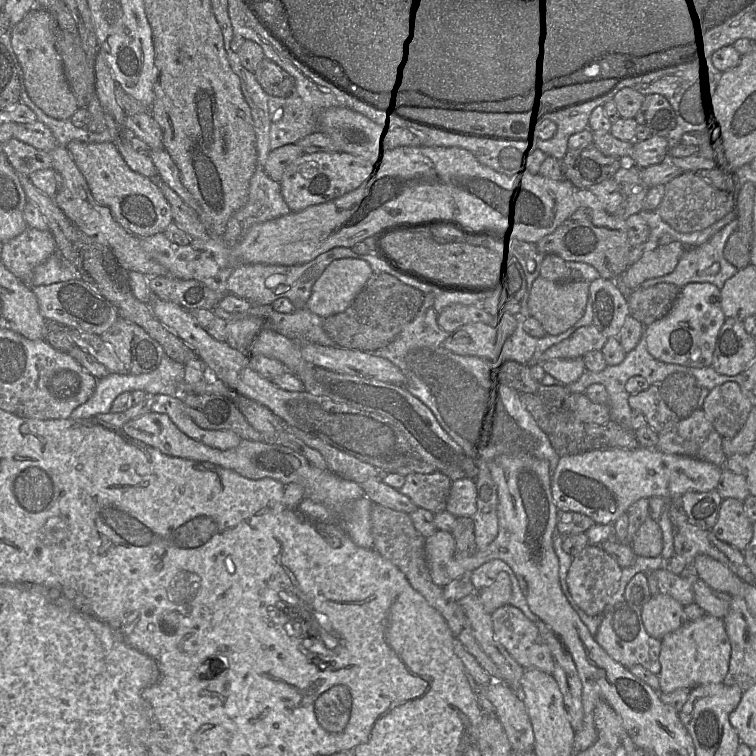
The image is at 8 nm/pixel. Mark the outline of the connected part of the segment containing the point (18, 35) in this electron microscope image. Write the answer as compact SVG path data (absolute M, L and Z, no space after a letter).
M35 6L12 28L11 45L15 56L11 57L17 70L20 67L23 72L26 91L34 104L46 115L58 120L65 120L71 118L78 109L78 104L65 78L63 64L56 50L57 31L58 24L54 14L48 9Z

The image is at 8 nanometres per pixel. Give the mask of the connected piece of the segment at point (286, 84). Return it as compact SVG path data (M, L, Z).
M263 58L253 74L268 95L286 96L293 89L292 77L279 65L268 58Z

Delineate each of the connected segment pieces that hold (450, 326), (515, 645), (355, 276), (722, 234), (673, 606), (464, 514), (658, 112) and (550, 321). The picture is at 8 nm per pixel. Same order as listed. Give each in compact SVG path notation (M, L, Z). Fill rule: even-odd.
M452 304L444 308L437 316L438 325L448 333L454 332L465 324L476 322L491 322L491 315L479 304Z
M507 604L495 610L491 614L491 618L495 639L524 669L538 669L547 674L553 673L554 660L548 645L540 635L536 624L521 610Z
M341 259L333 265L321 290L310 302L310 311L325 318L348 309L374 272L362 259Z
M736 220L726 224L707 242L679 258L676 272L669 281L660 281L651 286L669 283L680 288L695 282L705 282L721 289L724 283L731 278L738 269L730 264L723 256L723 250L728 238L737 230Z
M666 593L652 596L641 607L641 617L647 632L659 640L688 621L684 606Z
M472 479L451 482L446 511L457 518L472 518L477 510L477 489Z
M653 94L645 97L646 99L638 111L635 121L638 125L648 128L651 136L668 137L676 125L672 107L661 95Z
M538 277L529 294L529 312L547 335L557 336L574 329L585 313L589 299L589 283L584 280L557 283Z

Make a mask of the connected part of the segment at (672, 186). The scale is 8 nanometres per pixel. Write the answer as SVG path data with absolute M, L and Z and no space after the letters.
M715 165L693 172L680 171L663 189L663 198L655 212L672 229L681 233L708 228L733 211L736 194L734 176Z

